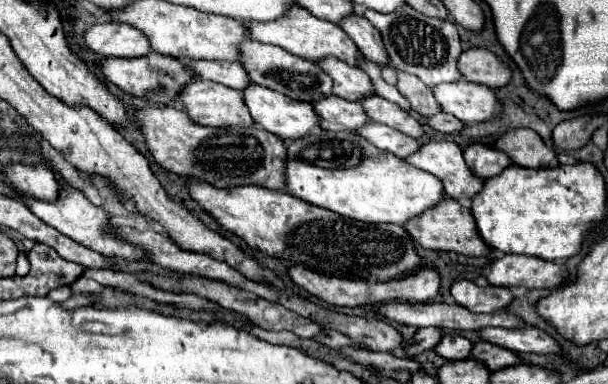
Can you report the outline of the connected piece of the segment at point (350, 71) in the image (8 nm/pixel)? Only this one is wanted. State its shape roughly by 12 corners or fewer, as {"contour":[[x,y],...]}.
{"contour":[[333,56],[317,60],[335,96],[359,102],[373,94],[369,76]]}

